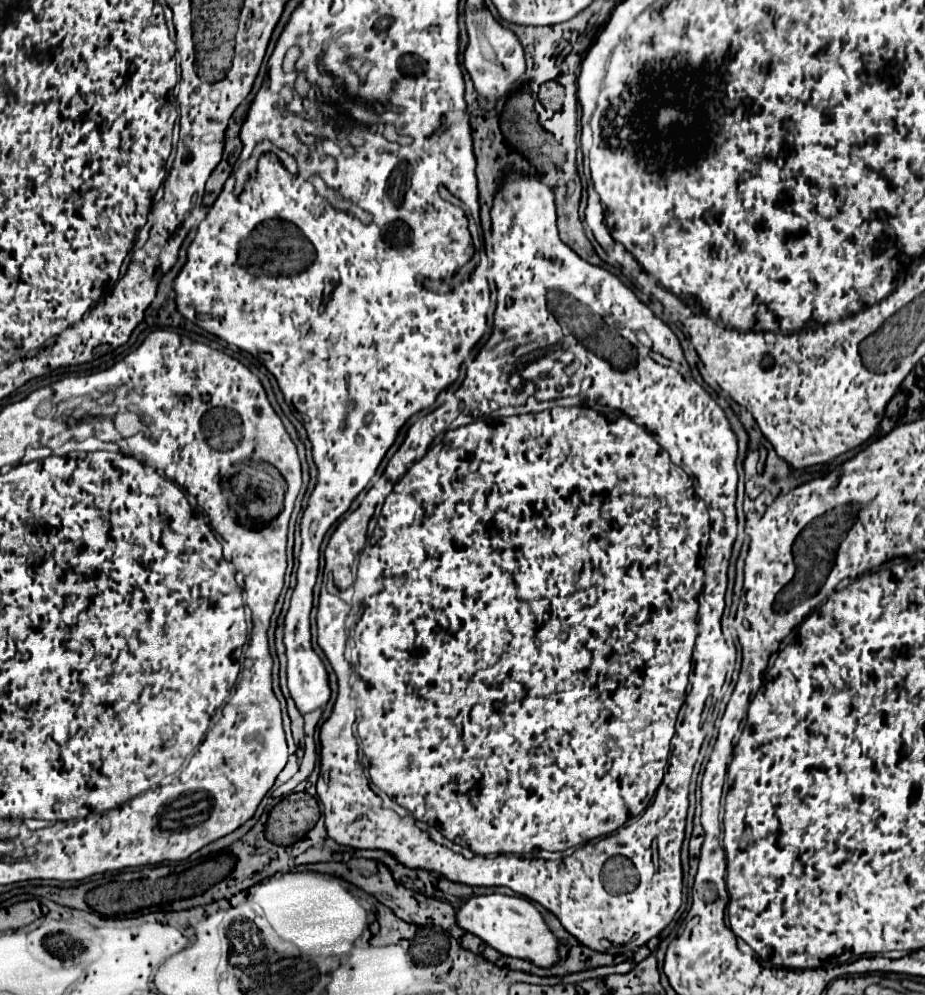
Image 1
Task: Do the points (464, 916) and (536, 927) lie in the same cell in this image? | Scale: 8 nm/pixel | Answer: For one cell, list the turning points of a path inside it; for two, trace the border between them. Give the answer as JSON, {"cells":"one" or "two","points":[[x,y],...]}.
{"cells":"one","points":[[534,925]]}

